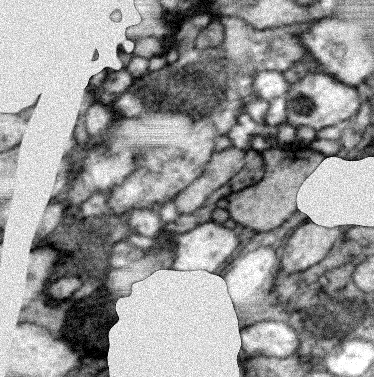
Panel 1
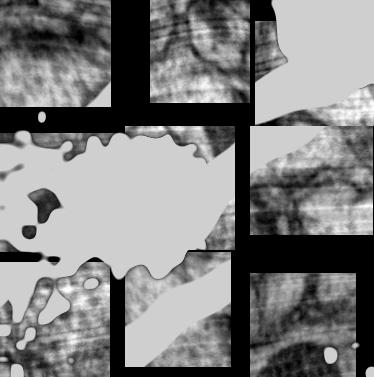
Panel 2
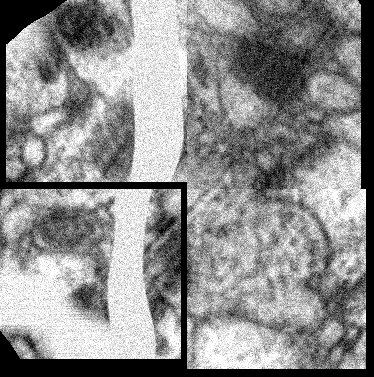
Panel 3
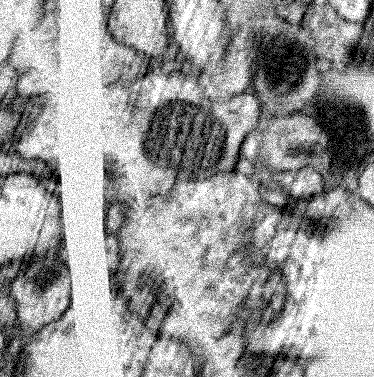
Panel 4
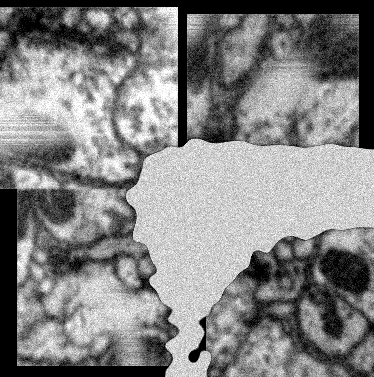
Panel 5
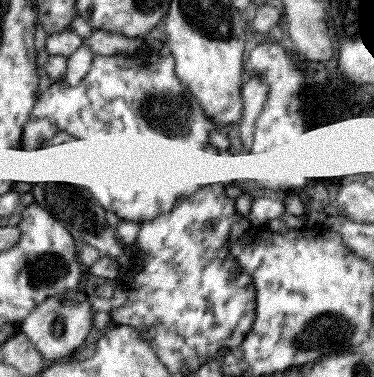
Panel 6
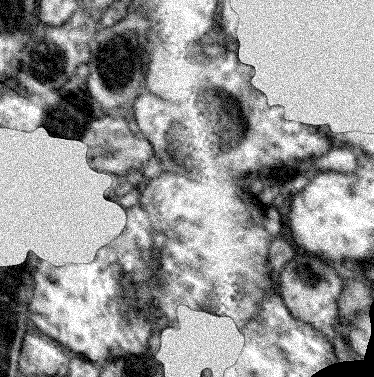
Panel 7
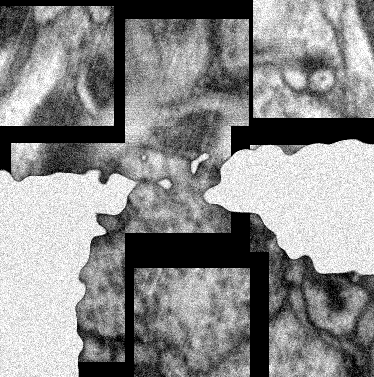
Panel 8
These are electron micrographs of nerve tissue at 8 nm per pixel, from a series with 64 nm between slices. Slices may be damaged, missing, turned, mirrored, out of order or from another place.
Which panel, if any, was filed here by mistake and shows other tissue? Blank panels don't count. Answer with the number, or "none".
1

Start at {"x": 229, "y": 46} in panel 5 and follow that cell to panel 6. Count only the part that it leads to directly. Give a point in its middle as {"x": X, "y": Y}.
{"x": 305, "y": 21}

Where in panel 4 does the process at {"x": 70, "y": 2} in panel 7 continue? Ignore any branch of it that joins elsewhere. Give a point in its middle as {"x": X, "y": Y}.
{"x": 351, "y": 3}

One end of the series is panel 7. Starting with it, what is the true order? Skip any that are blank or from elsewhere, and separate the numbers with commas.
7, 4, 2, 8, 3, 6, 5

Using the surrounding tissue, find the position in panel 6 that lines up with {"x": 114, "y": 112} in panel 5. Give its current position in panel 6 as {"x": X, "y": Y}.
{"x": 249, "y": 308}

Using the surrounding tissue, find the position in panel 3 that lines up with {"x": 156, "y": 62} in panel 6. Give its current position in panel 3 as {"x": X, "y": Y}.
{"x": 91, "y": 112}

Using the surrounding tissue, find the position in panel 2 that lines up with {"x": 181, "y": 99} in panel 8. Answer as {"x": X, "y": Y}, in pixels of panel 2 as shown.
{"x": 275, "y": 336}

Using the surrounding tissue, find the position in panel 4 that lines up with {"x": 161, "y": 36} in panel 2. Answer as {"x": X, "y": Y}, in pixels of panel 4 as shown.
{"x": 135, "y": 289}

